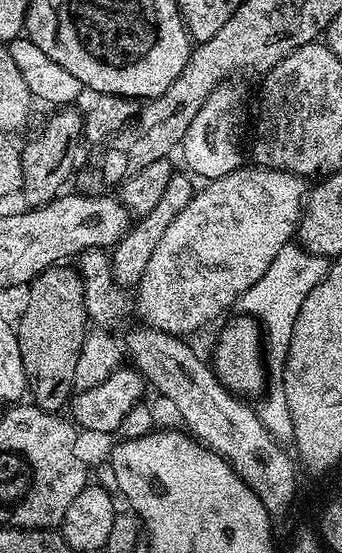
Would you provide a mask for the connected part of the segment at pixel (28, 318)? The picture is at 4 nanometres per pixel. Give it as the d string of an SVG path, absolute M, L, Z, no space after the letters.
M53 266L40 272L27 287L26 311L16 324L29 395L37 408L59 413L73 393L75 363L90 330L83 277L77 269Z

